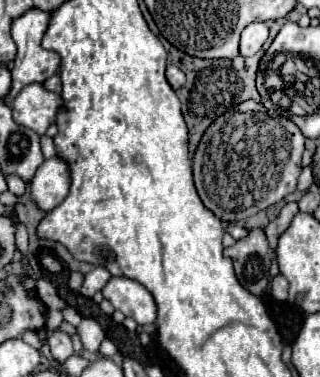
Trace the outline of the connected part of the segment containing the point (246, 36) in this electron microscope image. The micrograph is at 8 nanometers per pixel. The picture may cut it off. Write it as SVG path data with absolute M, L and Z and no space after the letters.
M252 22L242 30L240 38L240 54L242 56L254 56L264 42L268 40L268 26L264 22Z

